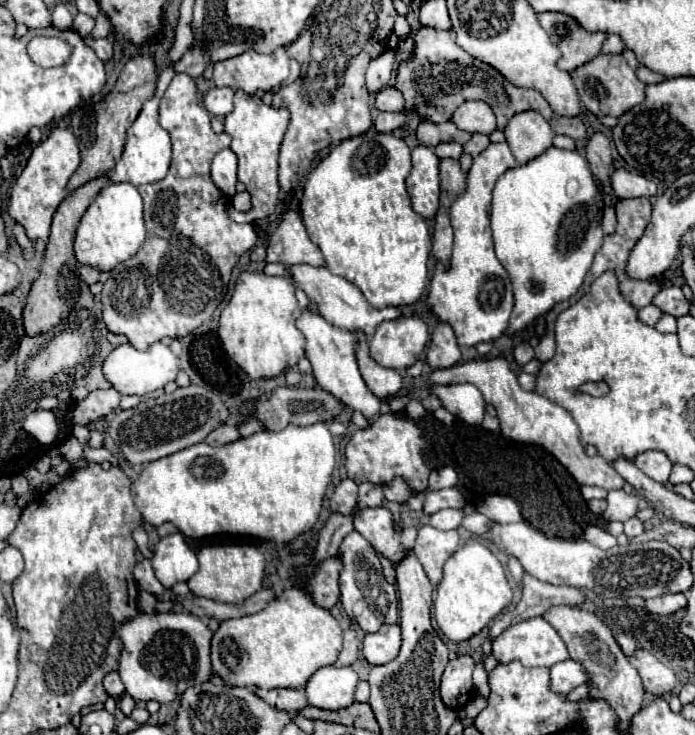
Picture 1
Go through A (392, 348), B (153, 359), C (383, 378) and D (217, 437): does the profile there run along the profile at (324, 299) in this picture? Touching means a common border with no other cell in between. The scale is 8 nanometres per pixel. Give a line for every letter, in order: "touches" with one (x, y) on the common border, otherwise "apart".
A: touches (383, 321)
B: apart
C: touches (361, 331)
D: apart

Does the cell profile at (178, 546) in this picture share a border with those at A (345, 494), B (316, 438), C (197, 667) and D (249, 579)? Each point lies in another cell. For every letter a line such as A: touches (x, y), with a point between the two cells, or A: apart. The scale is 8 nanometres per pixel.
A: apart
B: touches (182, 534)
C: apart
D: touches (198, 566)

